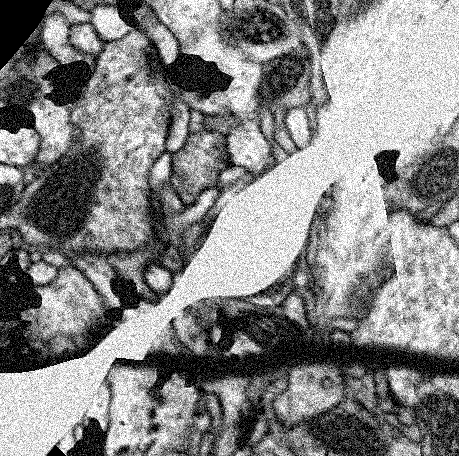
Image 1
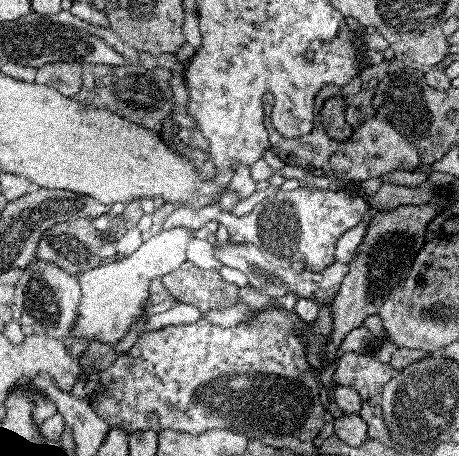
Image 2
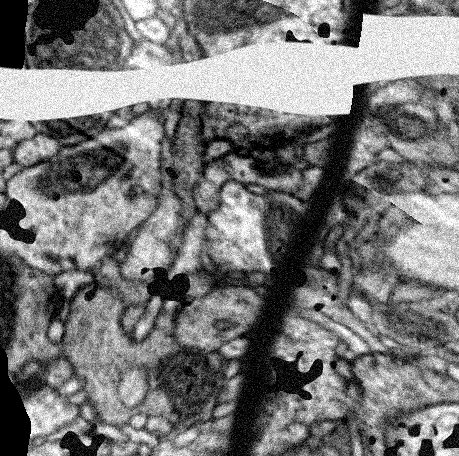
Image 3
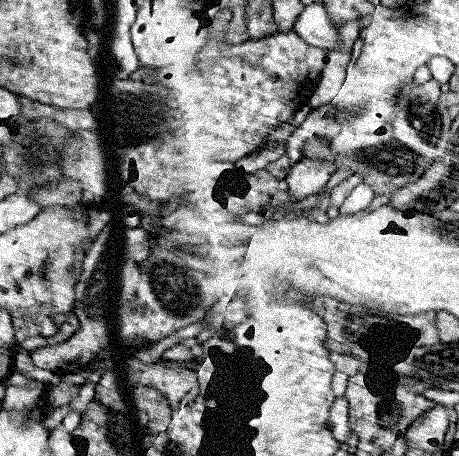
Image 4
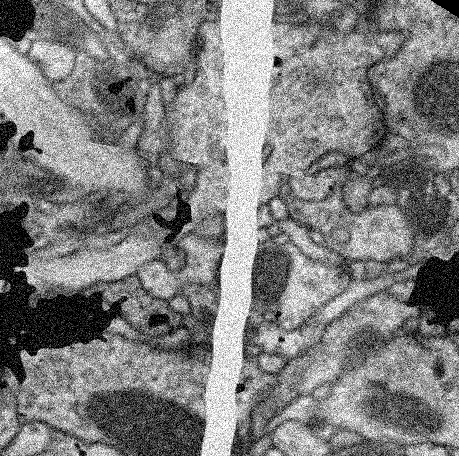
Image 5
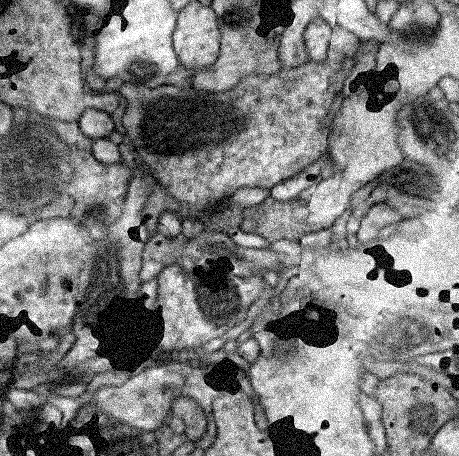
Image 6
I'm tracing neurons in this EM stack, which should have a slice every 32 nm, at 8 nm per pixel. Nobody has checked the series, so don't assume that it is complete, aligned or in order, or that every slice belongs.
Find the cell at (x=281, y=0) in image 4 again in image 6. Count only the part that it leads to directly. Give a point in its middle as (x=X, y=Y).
(x=319, y=36)

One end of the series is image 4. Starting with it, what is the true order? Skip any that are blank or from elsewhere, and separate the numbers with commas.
4, 1, 6, 2, 5, 3

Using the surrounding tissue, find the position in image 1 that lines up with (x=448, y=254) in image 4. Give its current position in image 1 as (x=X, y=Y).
(x=373, y=22)

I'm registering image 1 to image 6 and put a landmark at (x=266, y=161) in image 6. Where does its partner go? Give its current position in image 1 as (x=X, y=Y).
(x=142, y=139)

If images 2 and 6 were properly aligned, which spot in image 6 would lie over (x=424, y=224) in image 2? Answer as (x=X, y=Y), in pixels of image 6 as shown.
(x=77, y=341)

